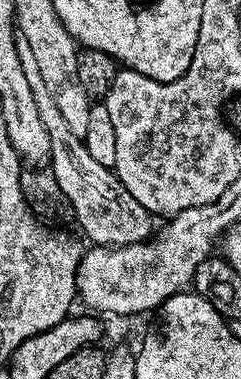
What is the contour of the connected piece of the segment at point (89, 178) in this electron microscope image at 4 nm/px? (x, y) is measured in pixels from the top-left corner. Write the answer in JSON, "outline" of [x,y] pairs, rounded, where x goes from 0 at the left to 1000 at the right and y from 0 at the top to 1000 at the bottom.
{"outline":[[[71,95],[66,116],[83,124],[75,161],[100,156],[91,193],[116,187],[108,214],[120,216],[158,298],[170,301],[174,325],[207,359],[203,443],[228,478],[253,491],[257,509],[286,522],[315,567],[311,586],[373,631],[365,636],[394,649],[510,652],[523,644],[589,641],[627,628],[639,609],[639,596],[631,599],[639,573],[544,517],[461,443],[390,425],[353,369],[295,348],[224,272],[220,251],[178,222],[174,193],[162,190],[162,174],[145,166],[141,140],[129,137],[112,106]]]}

